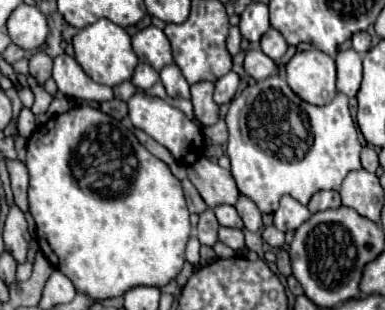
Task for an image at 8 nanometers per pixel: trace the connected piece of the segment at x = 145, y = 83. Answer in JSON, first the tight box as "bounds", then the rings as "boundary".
{"bounds":[131,63,159,89],"boundary":[[[139,63],[131,81],[137,89],[151,89],[159,81],[159,73],[149,63]]]}

